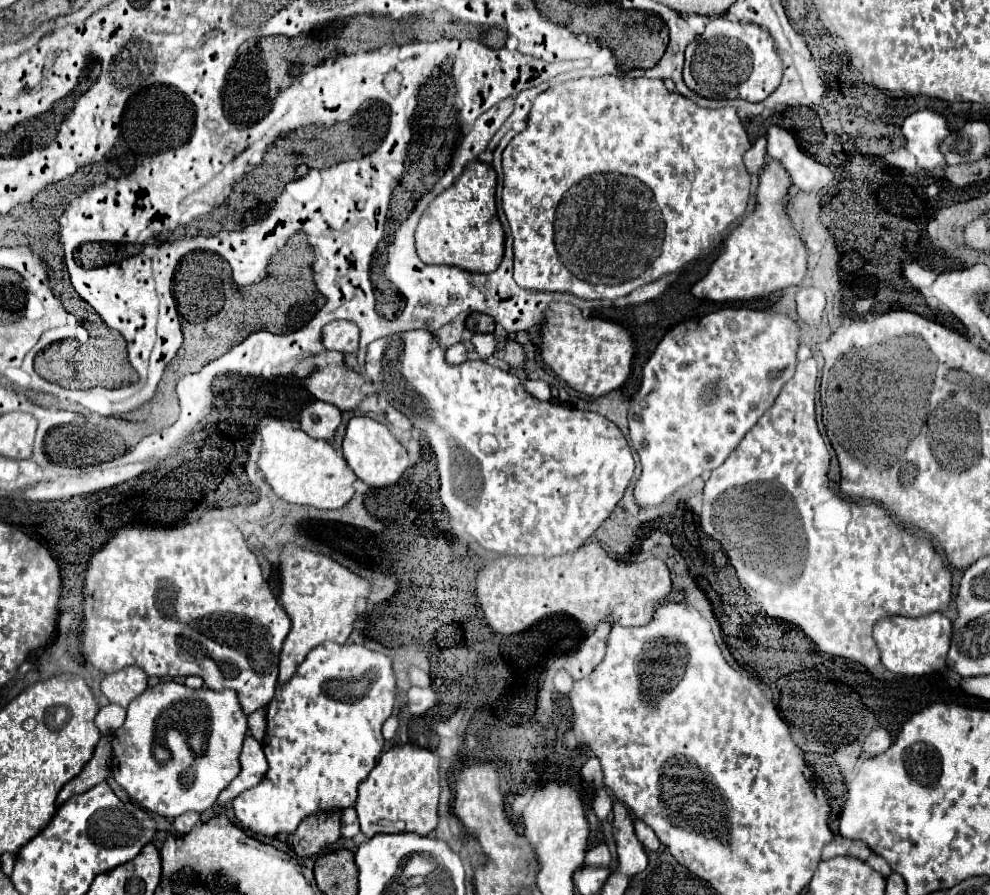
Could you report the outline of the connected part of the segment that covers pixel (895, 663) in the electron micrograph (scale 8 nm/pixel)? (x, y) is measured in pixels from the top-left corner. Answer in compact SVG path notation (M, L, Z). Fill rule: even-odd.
M930 613L916 619L890 615L874 625L874 641L880 649L882 665L898 675L918 677L946 671L946 653L952 635L952 621L942 613Z

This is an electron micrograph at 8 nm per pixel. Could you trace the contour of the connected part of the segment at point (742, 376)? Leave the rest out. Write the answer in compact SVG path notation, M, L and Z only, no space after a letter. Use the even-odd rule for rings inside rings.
M720 309L696 321L672 327L644 365L638 393L630 401L628 427L638 451L642 473L634 487L640 507L656 507L694 477L708 475L738 447L740 439L774 403L784 383L794 375L798 323L786 315L768 315L752 309Z

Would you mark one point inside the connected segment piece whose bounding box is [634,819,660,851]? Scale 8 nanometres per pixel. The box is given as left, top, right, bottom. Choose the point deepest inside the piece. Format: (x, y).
(643, 832)

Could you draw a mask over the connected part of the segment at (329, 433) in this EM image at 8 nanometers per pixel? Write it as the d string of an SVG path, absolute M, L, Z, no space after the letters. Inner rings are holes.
M322 401L308 403L300 413L300 427L314 439L332 441L340 421L342 421L342 411Z

